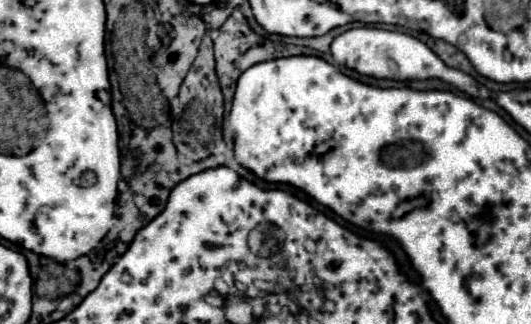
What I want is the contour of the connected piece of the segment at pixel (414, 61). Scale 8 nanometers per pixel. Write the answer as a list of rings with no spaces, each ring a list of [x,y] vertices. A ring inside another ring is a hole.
[[[353,27],[339,37],[333,39],[331,43],[331,55],[339,65],[345,65],[349,69],[355,69],[363,75],[379,77],[379,79],[441,79],[445,83],[451,83],[453,87],[459,89],[471,97],[477,97],[479,85],[477,81],[459,69],[447,67],[423,41],[399,33],[399,31],[385,31],[377,27]]]

